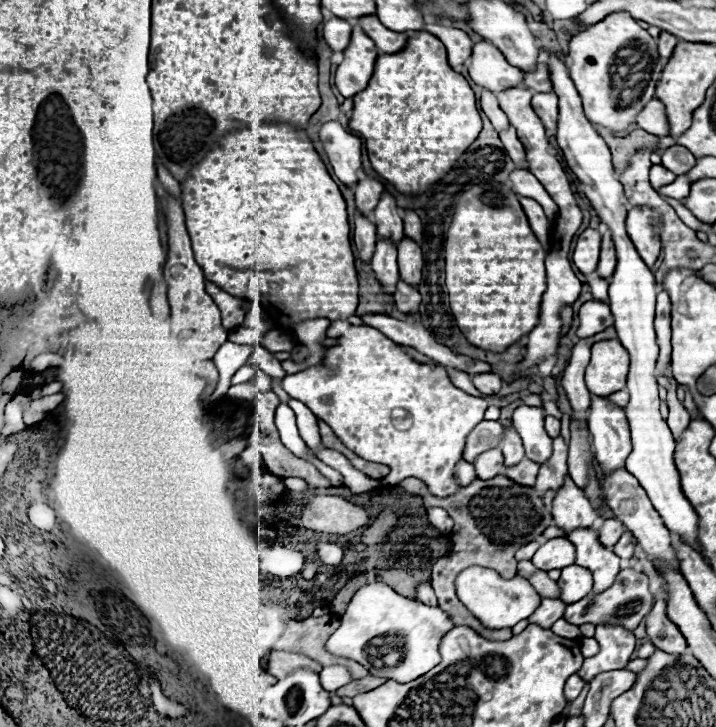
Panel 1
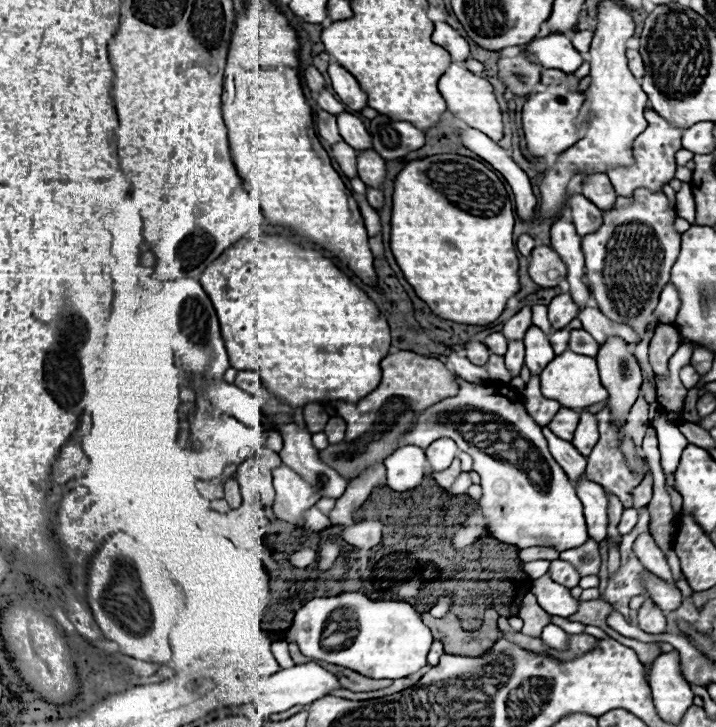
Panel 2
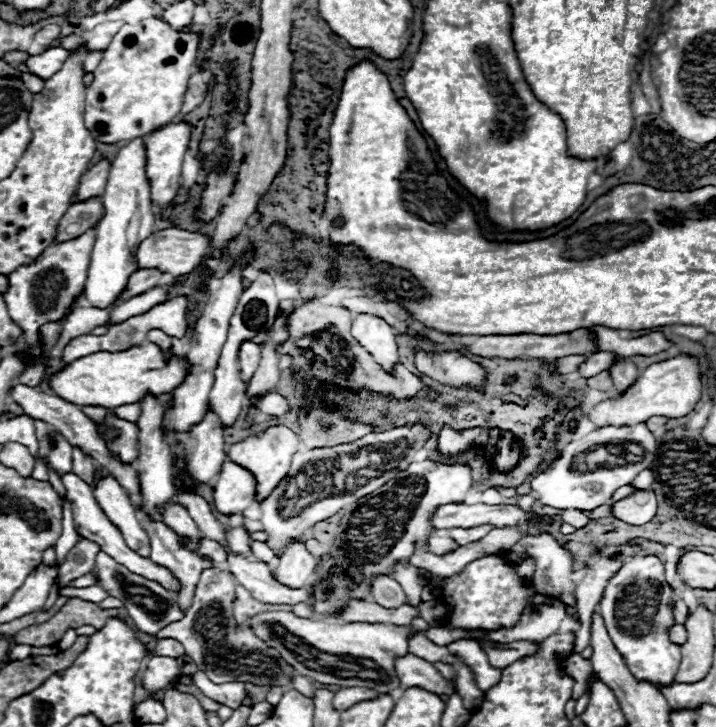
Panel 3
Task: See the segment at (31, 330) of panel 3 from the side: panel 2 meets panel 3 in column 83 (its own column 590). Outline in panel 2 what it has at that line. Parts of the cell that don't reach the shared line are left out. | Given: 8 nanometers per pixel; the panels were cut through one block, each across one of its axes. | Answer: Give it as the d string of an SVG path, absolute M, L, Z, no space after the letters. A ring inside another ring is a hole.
M634 192L634 196L628 198L618 196L616 206L610 212L604 212L602 228L582 238L582 252L586 258L586 280L590 284L592 298L596 300L596 306L606 318L610 318L616 324L626 324L638 334L638 340L632 344L632 348L638 342L642 342L646 326L656 310L660 290L670 280L672 264L680 252L680 234L674 230L674 216L676 212L672 210L664 192Z

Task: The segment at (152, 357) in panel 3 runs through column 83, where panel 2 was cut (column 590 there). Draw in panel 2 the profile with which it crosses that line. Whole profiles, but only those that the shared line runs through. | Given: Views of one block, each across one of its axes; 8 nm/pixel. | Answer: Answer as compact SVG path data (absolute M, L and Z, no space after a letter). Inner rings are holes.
M572 350L562 352L560 356L556 356L540 374L540 390L542 396L550 398L550 400L558 400L564 408L588 408L594 402L604 402L608 398L606 388L600 382L598 376L598 368L596 368L596 358L584 356L584 354L576 354Z

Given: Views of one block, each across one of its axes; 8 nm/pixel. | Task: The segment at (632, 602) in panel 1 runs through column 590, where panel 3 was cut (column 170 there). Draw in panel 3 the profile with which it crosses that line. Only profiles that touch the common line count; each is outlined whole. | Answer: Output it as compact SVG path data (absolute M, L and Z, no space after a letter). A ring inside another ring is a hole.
M102 550L96 554L96 566L94 566L94 570L96 570L96 576L98 576L98 580L100 580L100 586L102 586L110 596L122 600L122 604L124 604L130 620L134 622L134 626L136 626L140 632L146 632L146 634L150 634L150 636L156 636L158 630L162 630L164 626L168 626L168 624L184 618L184 614L180 612L176 600L172 598L172 594L170 594L166 588L162 588L162 586L156 584L154 580L148 580L148 578L144 578L144 576L138 576L138 574L130 572L126 566L118 564L114 558L110 558L110 556L108 556L106 552L102 552Z

